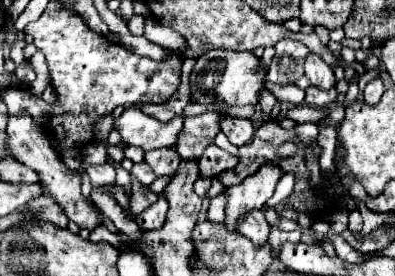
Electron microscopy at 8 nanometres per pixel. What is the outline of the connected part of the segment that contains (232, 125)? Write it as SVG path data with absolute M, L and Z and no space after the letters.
M224 118L222 120L222 132L226 134L226 138L234 144L234 146L244 146L250 142L250 138L254 136L254 126L248 118Z

